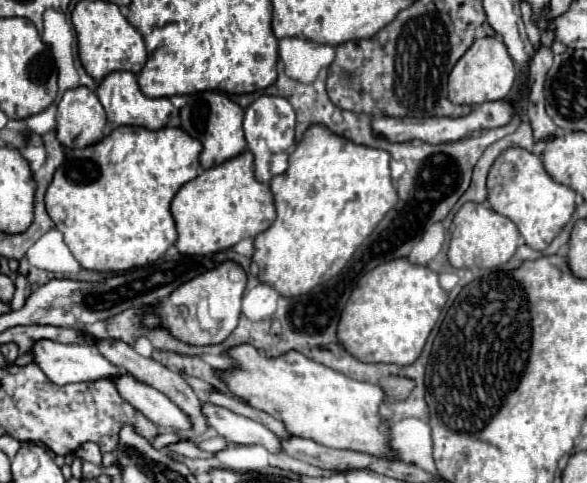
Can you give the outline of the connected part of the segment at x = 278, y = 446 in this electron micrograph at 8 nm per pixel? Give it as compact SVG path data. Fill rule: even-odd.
M208 402L204 404L204 414L210 422L210 428L214 428L220 436L224 436L232 444L260 444L272 454L282 452L282 440L260 422L254 422L226 408L212 406Z

